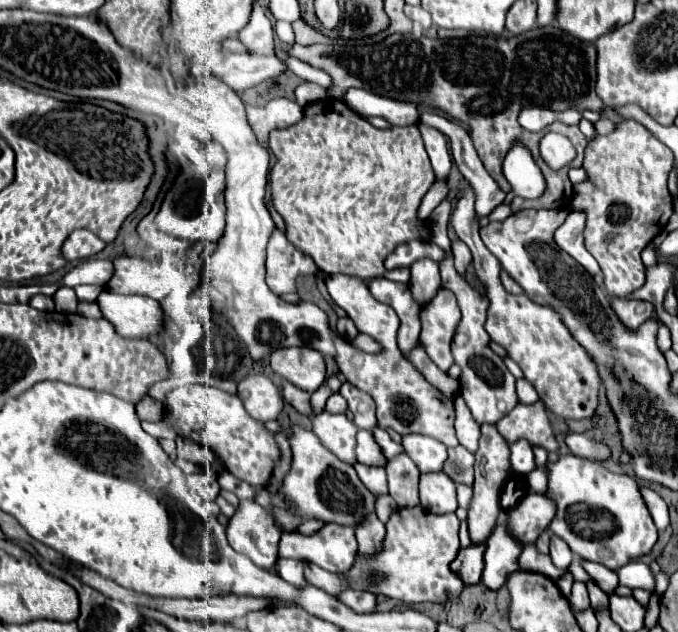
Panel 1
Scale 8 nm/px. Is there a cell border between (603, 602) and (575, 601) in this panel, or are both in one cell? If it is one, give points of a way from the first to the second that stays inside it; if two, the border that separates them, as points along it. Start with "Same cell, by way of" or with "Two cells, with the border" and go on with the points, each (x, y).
Two cells, with the border (586, 582), (591, 607)

